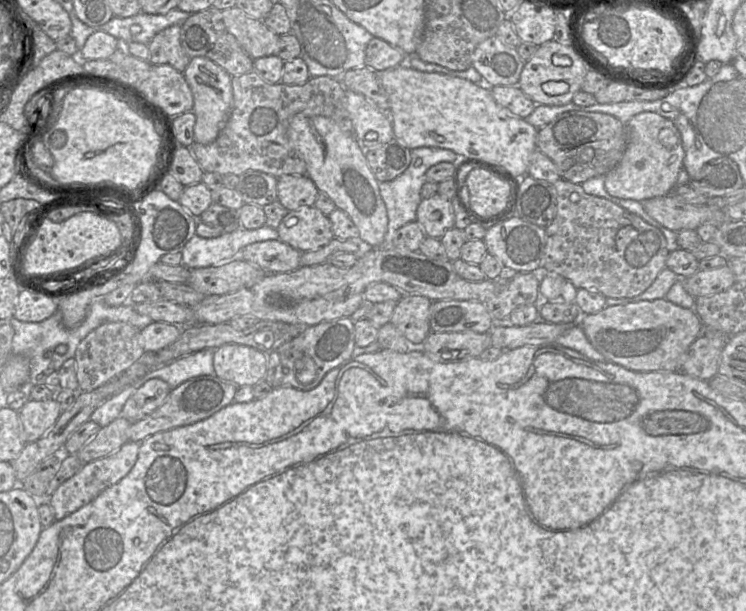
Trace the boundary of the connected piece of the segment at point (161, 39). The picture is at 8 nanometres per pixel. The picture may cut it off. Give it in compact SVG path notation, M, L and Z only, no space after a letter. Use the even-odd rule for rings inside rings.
M172 25L157 33L148 44L151 65L169 64L179 72L184 72L190 57L181 45L181 25Z

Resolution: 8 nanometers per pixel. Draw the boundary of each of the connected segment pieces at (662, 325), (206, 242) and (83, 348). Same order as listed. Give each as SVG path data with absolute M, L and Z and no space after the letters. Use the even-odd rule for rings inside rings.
M664 298L606 306L595 314L581 315L577 325L608 361L634 371L681 371L688 348L702 334L704 327L694 309L681 307Z
M266 224L257 229L240 227L215 238L203 238L194 234L181 250L182 264L188 269L217 266L242 259L237 257L240 250L251 243L276 239L279 239L277 229Z
M111 322L91 331L79 343L74 357L79 391L90 392L103 386L147 355L139 344L140 330L126 322Z

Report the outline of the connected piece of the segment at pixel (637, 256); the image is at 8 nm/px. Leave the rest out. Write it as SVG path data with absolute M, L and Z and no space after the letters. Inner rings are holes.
M560 178L553 186L556 191L557 210L552 223L545 228L546 244L542 267L536 270L538 275L558 274L570 281L576 289L596 291L606 298L631 298L648 289L658 274L666 268L670 253L662 232L610 200L587 194L580 184Z

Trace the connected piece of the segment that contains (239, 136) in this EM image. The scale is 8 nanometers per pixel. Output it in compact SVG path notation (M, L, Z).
M255 70L232 77L233 107L218 137L209 144L194 143L191 153L204 172L240 176L248 170L261 171L275 177L306 175L306 163L287 137L291 118L297 114L319 115L332 119L345 132L353 132L347 111L345 87L340 78L311 77L303 85L269 83Z

